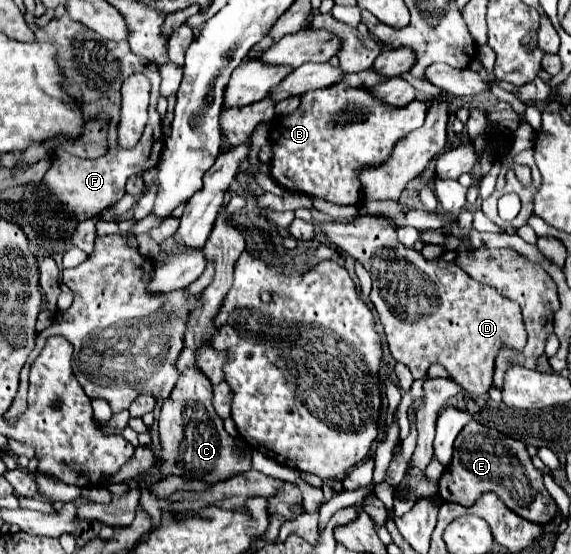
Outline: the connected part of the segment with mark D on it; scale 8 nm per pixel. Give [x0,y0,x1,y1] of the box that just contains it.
[322,216,526,394]

